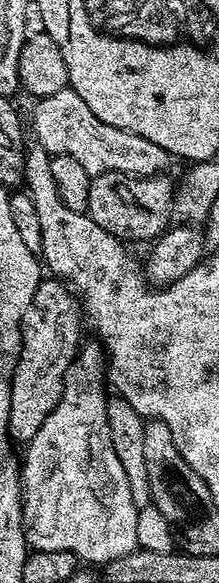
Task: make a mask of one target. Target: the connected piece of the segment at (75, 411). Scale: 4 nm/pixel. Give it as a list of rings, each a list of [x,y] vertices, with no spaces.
[[[83,341],[79,345],[78,355],[72,360],[72,364],[62,381],[62,395],[56,404],[56,408],[48,416],[48,420],[44,420],[44,424],[40,424],[40,432],[36,432],[36,436],[32,436],[32,440],[25,447],[26,458],[24,454],[20,462],[22,467],[22,523],[26,533],[26,545],[31,551],[72,552],[83,563],[94,564],[90,562],[99,562],[99,564],[105,564],[116,560],[116,556],[128,556],[128,552],[139,549],[136,532],[139,511],[132,500],[132,488],[128,488],[128,476],[124,476],[124,464],[120,464],[120,456],[116,456],[116,448],[112,448],[112,436],[110,435],[108,416],[106,415],[106,400],[108,397],[106,352],[101,341],[93,341]]]

